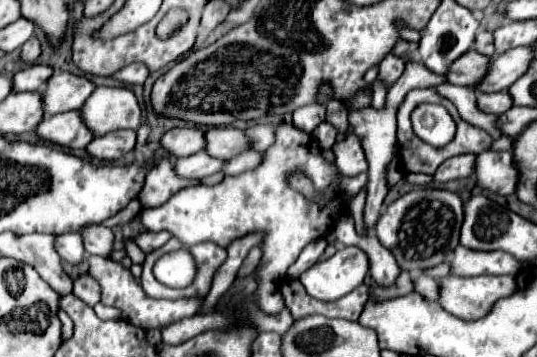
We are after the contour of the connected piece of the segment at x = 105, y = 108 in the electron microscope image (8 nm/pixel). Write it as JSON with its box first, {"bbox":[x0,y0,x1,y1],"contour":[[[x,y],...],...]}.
{"bbox":[80,86,142,136],"contour":[[[100,86],[80,112],[88,128],[94,130],[94,136],[104,136],[120,128],[138,130],[142,122],[138,98],[124,86]]]}

